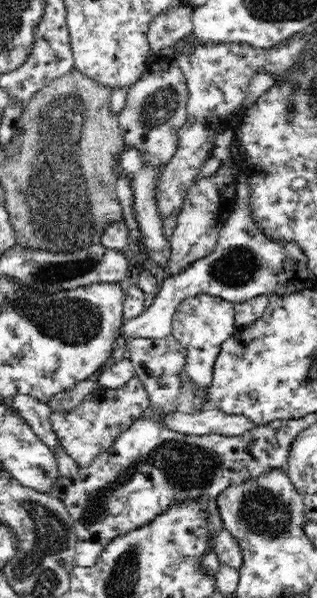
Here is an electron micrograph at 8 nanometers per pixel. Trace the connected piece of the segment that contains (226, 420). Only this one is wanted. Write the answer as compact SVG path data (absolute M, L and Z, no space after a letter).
M216 407L199 409L191 413L170 412L160 418L170 431L192 434L193 436L210 434L237 436L254 426L258 426L244 416L228 415Z

